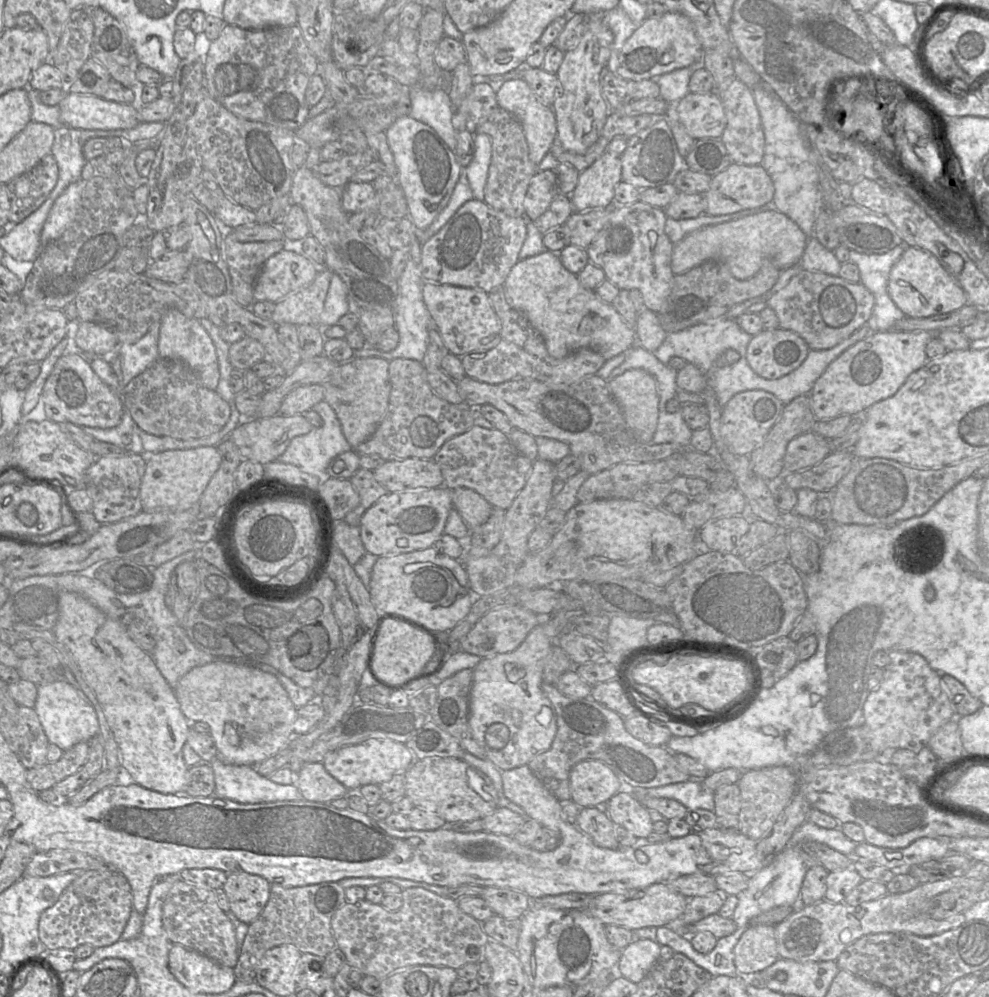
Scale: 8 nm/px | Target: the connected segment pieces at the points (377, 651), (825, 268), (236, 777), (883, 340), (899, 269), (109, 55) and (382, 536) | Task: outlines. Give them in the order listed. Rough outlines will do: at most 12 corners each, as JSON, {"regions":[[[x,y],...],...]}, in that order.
{"regions":[[[386,619],[373,641],[371,668],[400,683],[421,672],[432,638]],[[809,237],[802,270],[838,276],[842,264],[831,250]],[[209,763],[215,793],[244,804],[300,801],[254,766]],[[873,332],[809,393],[816,420],[858,416],[928,361],[937,332]],[[906,247],[888,294],[912,318],[968,304],[930,252]],[[100,7],[92,20],[91,58],[111,78],[136,85],[141,65],[125,26]],[[445,486],[391,492],[363,514],[366,552],[432,547],[453,507]]]}

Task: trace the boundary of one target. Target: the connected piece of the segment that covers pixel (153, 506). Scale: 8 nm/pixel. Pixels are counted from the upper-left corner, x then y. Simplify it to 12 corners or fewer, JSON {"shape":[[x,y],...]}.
{"shape":[[216,446],[146,456],[143,511],[196,504],[221,464]]}

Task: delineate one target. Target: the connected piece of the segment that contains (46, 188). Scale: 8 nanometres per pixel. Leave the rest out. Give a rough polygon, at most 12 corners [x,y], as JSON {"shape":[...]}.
{"shape":[[52,154],[6,185],[10,224],[49,197],[59,177]]}

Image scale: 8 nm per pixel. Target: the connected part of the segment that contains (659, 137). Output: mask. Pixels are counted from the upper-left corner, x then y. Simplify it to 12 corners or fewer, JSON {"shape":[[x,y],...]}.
{"shape":[[665,117],[628,137],[622,182],[672,183],[689,169]]}

